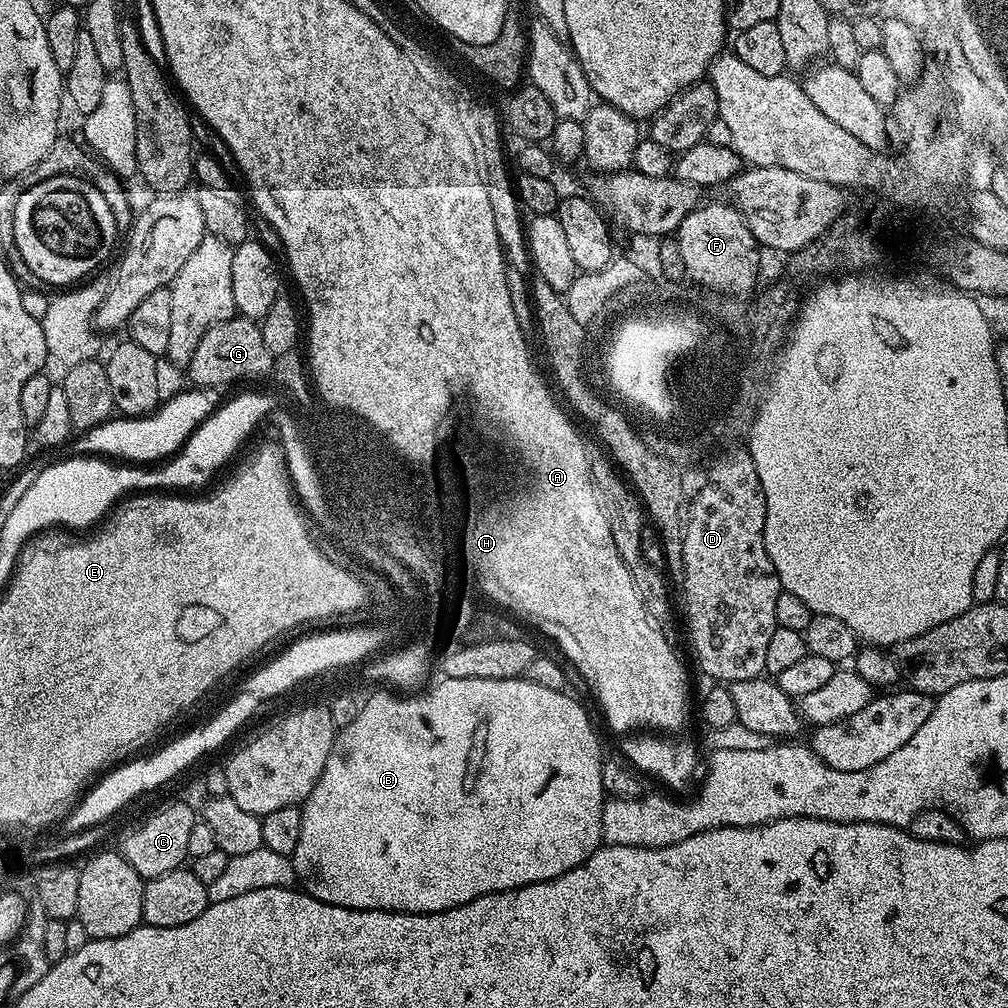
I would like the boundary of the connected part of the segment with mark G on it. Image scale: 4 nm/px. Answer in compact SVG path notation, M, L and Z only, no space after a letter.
M237 314L226 322L213 324L210 330L206 330L206 334L202 334L202 342L198 342L198 350L194 350L194 358L190 358L186 372L193 385L203 386L209 390L220 390L223 384L232 384L235 380L256 380L259 376L266 375L271 368L273 371L274 357L270 354L270 350L266 350L266 342L262 342L259 323Z

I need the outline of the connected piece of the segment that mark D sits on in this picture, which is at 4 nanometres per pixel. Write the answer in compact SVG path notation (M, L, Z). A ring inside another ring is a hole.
M736 453L734 458L727 459L722 463L722 466L716 467L713 483L709 488L705 489L704 494L696 502L696 508L693 508L692 524L684 528L684 541L682 542L682 579L684 579L684 612L688 615L688 636L692 639L692 648L696 651L696 660L700 663L700 668L708 676L713 676L711 679L716 682L735 682L738 680L755 680L765 675L764 667L766 666L766 649L770 642L770 634L774 634L776 629L776 619L774 618L774 606L778 602L778 594L781 592L780 579L774 570L774 562L770 562L770 558L766 554L766 542L764 541L764 525L761 523L763 519L763 500L760 500L759 492L756 492L756 473L753 471L752 464L749 464L747 457Z

